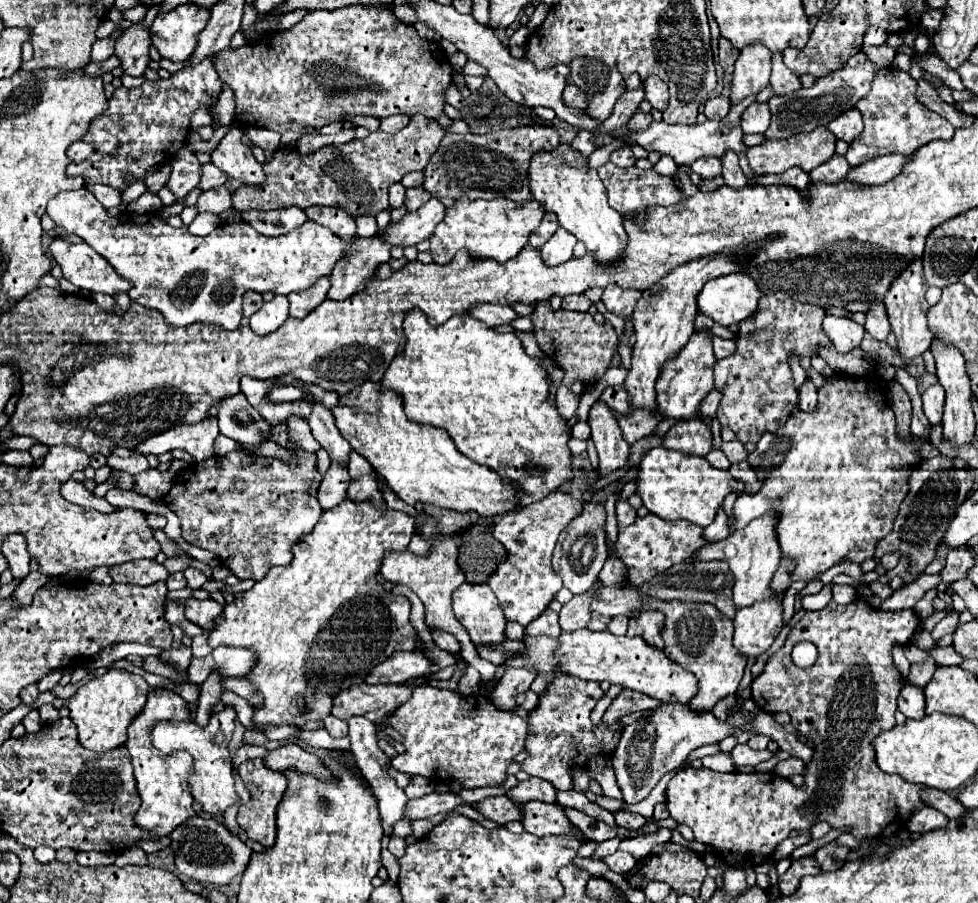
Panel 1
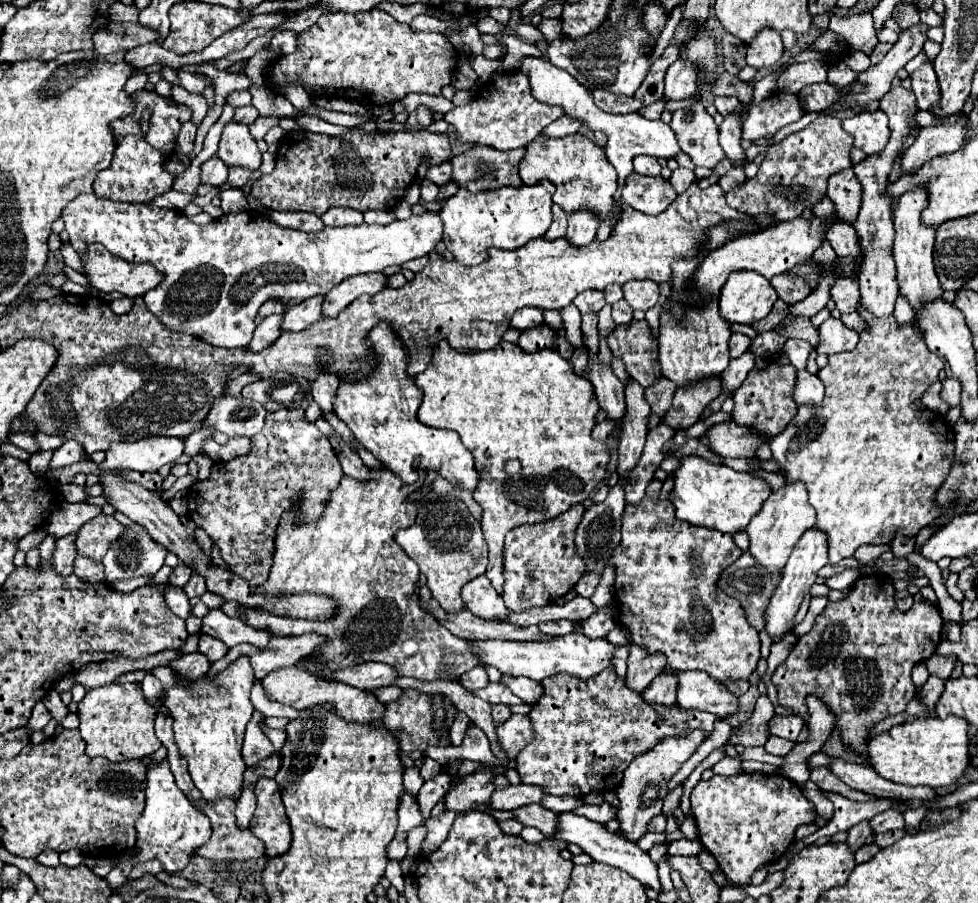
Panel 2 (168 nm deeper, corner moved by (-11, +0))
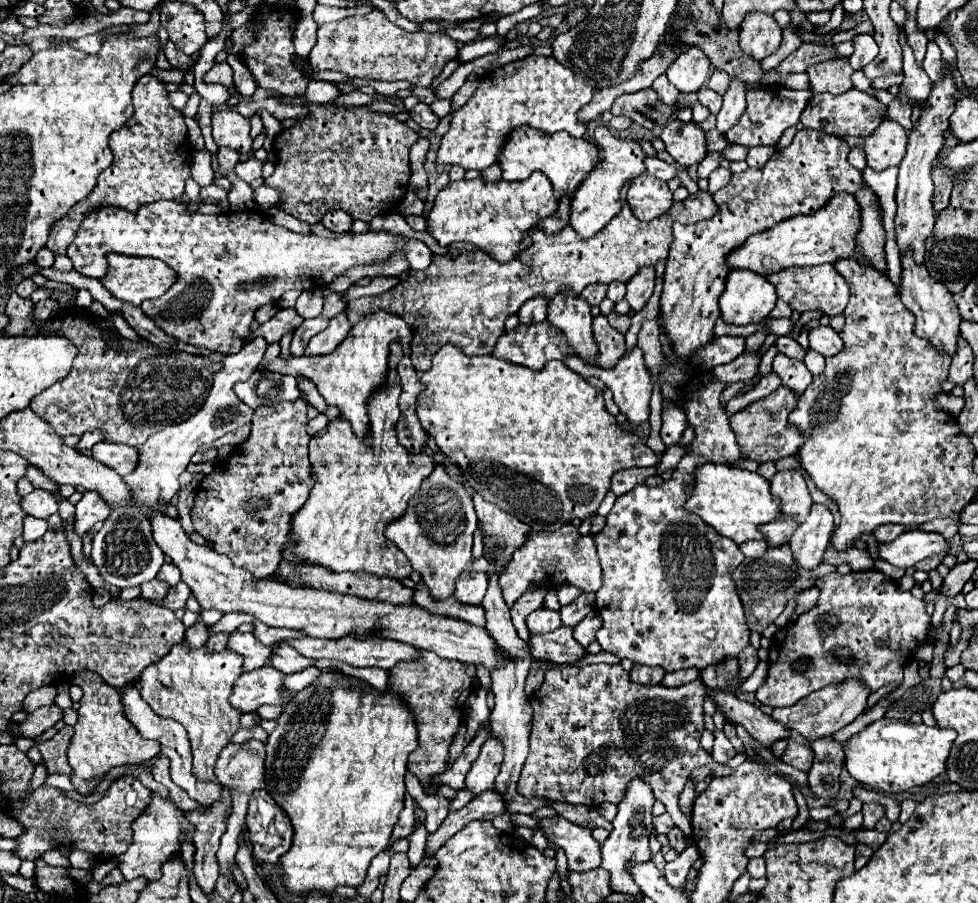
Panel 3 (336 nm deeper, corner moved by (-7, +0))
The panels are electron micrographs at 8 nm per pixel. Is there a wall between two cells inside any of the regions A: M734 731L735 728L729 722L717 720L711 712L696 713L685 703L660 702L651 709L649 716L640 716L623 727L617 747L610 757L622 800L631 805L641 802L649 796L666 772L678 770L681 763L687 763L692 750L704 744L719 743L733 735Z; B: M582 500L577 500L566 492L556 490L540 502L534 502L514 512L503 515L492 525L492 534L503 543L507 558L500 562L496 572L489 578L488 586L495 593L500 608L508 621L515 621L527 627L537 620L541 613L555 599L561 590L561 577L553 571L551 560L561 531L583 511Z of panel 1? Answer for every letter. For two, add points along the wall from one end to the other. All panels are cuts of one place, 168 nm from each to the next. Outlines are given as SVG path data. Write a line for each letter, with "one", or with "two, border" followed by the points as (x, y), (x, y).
A: one
B: one

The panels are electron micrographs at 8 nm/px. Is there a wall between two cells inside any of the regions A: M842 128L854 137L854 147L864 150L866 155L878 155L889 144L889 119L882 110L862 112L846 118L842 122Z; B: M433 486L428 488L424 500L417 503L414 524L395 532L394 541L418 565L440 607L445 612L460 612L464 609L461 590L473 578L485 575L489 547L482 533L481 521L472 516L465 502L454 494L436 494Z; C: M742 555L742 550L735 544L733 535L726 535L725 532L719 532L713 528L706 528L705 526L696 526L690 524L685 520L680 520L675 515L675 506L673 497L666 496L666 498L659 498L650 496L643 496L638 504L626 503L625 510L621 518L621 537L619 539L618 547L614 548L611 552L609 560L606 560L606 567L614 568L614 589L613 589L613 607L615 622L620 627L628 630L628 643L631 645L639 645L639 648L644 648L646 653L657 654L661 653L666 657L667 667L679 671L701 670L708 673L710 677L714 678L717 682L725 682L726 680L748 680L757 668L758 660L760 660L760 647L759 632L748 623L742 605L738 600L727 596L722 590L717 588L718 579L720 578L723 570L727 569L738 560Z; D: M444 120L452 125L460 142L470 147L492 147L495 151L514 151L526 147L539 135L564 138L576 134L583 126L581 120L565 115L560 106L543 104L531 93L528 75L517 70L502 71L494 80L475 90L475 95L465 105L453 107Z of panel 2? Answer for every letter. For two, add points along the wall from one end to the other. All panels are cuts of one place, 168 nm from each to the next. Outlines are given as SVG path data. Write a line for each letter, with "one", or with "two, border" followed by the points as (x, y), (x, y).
A: one
B: one
C: one
D: two, border (564, 115), (553, 121), (542, 134)

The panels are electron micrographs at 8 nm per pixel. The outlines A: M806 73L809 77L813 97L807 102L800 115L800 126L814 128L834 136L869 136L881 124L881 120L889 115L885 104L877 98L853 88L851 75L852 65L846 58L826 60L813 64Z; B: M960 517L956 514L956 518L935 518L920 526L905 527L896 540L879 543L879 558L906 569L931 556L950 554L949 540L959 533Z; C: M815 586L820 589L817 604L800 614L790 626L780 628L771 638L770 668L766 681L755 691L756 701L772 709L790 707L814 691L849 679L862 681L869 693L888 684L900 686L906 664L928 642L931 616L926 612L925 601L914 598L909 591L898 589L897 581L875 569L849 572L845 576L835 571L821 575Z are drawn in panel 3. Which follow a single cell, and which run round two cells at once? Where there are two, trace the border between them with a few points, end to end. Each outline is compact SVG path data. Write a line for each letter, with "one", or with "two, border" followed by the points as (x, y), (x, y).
A: two, border (852, 88), (848, 88), (840, 94), (831, 94), (828, 91), (824, 91), (813, 95)
B: two, border (905, 531), (909, 528), (937, 531), (948, 540)
C: one

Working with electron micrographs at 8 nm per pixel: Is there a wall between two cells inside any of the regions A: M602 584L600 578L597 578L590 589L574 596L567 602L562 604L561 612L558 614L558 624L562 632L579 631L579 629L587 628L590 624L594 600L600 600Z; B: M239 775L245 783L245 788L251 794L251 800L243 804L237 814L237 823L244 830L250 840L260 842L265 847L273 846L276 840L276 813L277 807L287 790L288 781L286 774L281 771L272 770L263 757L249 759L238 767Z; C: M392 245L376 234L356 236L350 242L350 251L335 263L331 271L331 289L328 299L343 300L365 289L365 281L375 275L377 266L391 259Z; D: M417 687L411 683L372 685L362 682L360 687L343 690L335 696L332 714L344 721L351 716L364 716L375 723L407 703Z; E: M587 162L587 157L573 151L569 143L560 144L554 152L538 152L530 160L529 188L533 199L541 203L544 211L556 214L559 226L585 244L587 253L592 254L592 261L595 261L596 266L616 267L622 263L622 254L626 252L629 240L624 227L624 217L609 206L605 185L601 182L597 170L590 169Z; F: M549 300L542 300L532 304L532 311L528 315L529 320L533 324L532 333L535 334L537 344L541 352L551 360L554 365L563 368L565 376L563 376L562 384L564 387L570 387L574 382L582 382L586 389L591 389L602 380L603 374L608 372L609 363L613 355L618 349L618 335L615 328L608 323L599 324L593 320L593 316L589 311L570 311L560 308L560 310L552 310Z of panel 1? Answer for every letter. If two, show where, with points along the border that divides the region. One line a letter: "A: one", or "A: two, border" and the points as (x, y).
A: one
B: one
C: one
D: one
E: one
F: one

